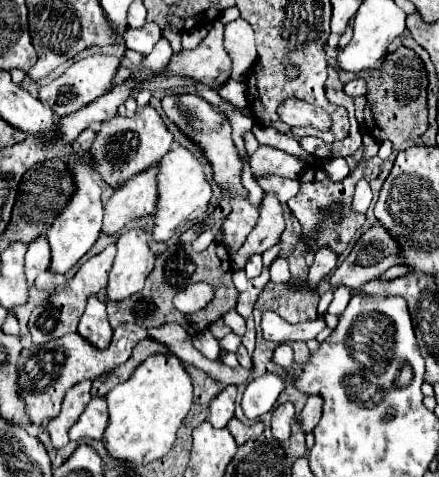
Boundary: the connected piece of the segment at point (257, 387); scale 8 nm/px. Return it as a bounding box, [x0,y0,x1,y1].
[241,373,287,419]

